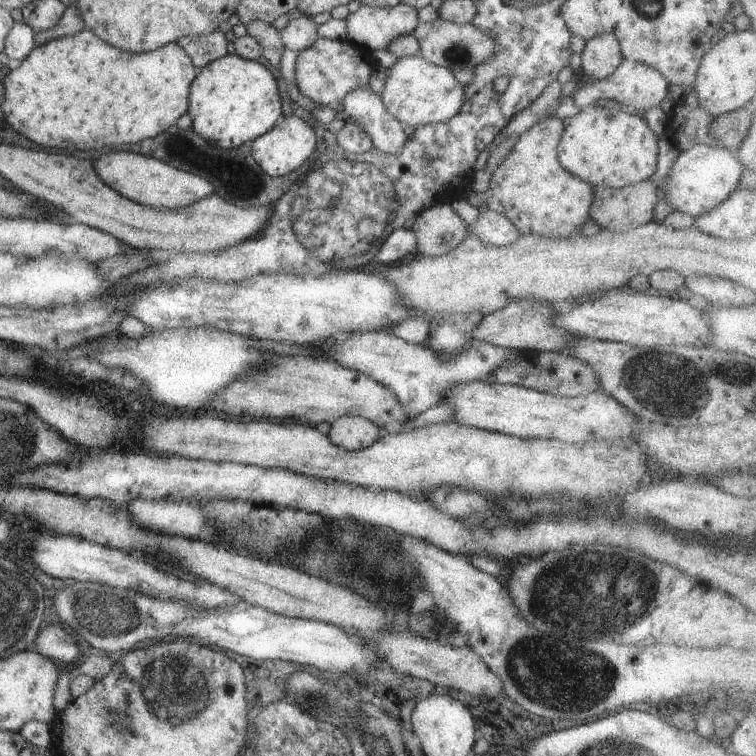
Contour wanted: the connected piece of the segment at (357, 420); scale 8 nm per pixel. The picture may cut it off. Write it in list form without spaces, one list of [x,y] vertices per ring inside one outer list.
[[[342,416],[332,424],[328,439],[334,446],[346,451],[358,451],[369,448],[377,442],[379,429],[358,416]]]

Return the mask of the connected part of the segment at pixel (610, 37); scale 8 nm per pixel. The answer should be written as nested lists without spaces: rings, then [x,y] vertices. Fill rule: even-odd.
[[[614,32],[596,34],[594,38],[586,41],[581,57],[584,74],[593,80],[610,76],[624,58]]]

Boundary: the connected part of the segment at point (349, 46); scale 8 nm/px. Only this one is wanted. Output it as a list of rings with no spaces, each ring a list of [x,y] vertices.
[[[317,38],[312,46],[300,52],[296,60],[296,86],[316,105],[335,109],[348,92],[369,85],[372,68],[376,68],[375,62],[373,57],[366,60],[362,49],[347,40]]]

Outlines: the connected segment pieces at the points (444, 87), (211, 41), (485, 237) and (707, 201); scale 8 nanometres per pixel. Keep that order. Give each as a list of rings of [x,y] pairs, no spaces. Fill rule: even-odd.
[[[421,55],[398,59],[386,73],[384,91],[379,96],[386,110],[406,126],[422,127],[446,122],[454,117],[466,100],[466,88],[456,80],[453,72],[427,62]]]
[[[219,29],[203,36],[184,36],[176,42],[190,56],[194,66],[202,69],[206,64],[227,55],[226,36]]]
[[[494,210],[480,213],[476,222],[466,226],[469,236],[476,236],[484,244],[500,247],[511,244],[521,238],[516,226],[502,214]]]
[[[698,144],[690,150],[682,151],[674,160],[668,178],[660,188],[662,194],[666,196],[666,202],[672,208],[676,208],[676,211],[692,217],[700,217],[716,208],[720,202],[724,202],[734,190],[738,189],[738,182],[745,170],[740,160],[734,156],[734,152],[732,154],[730,152],[732,150],[706,144]]]

